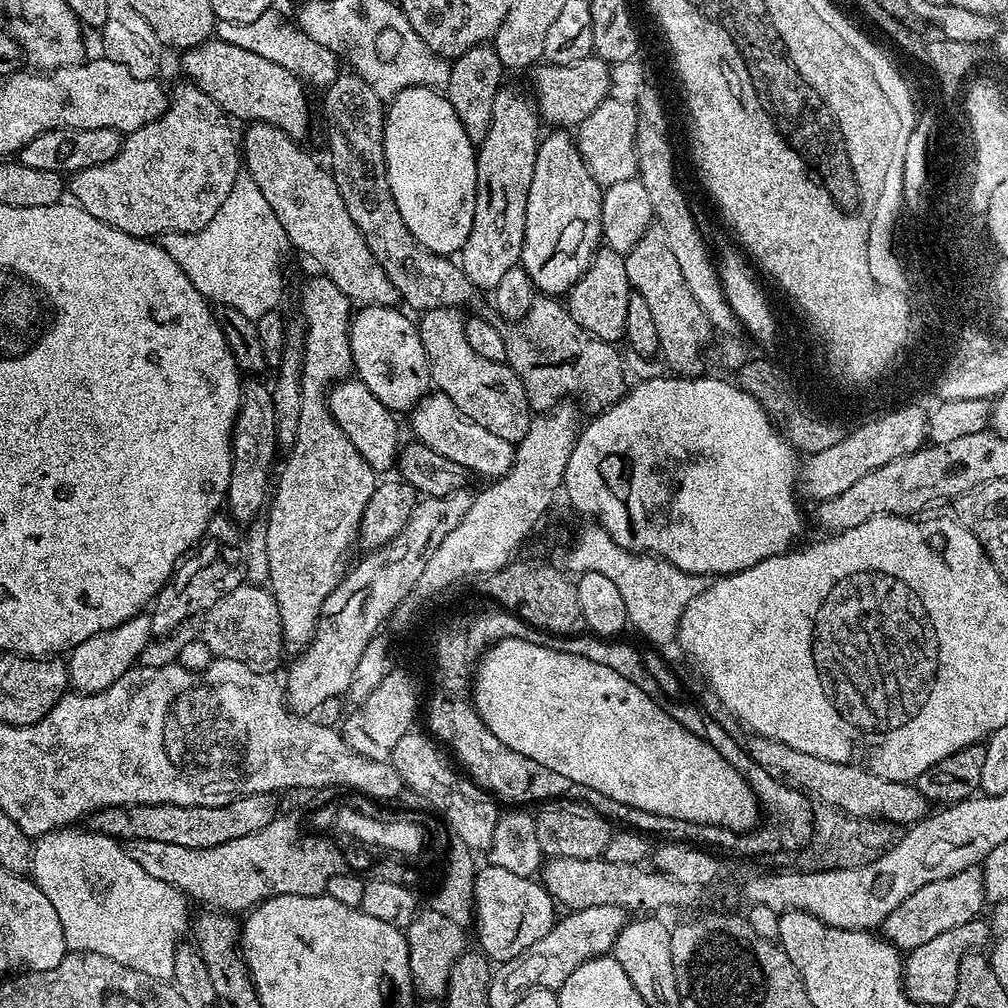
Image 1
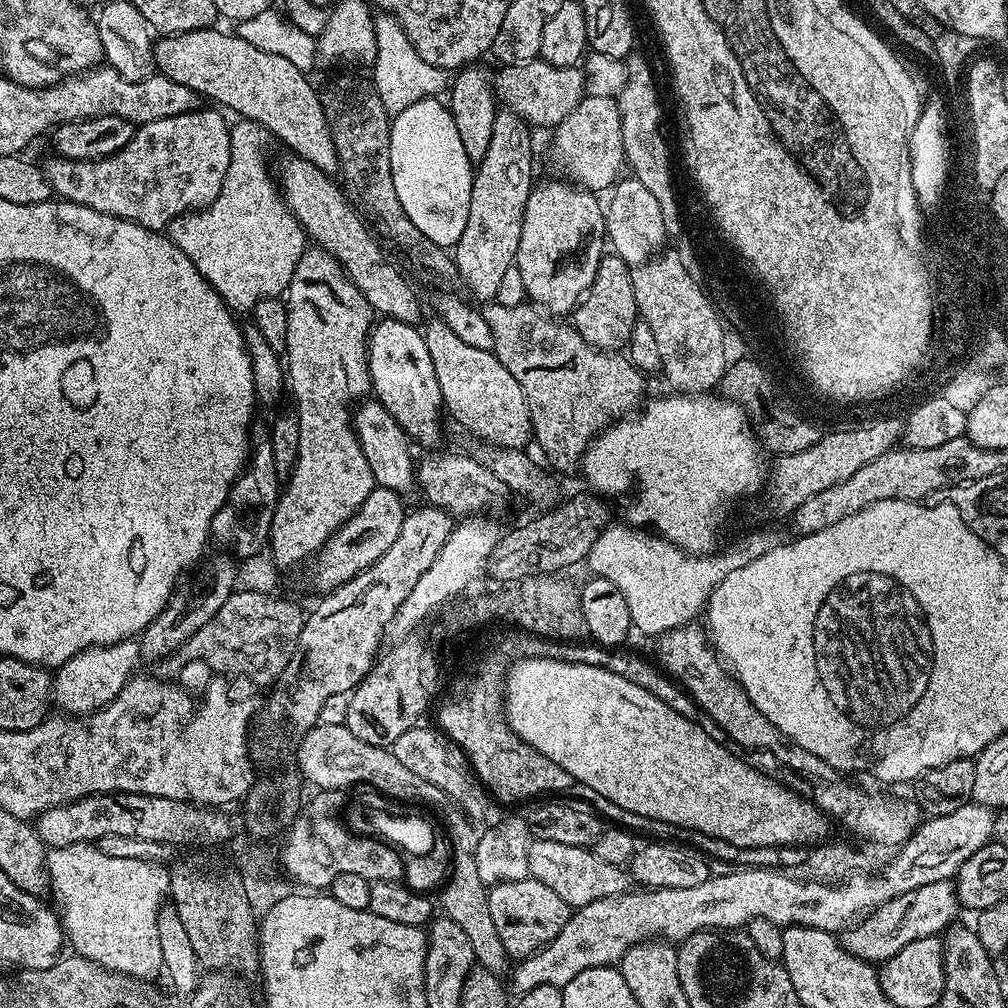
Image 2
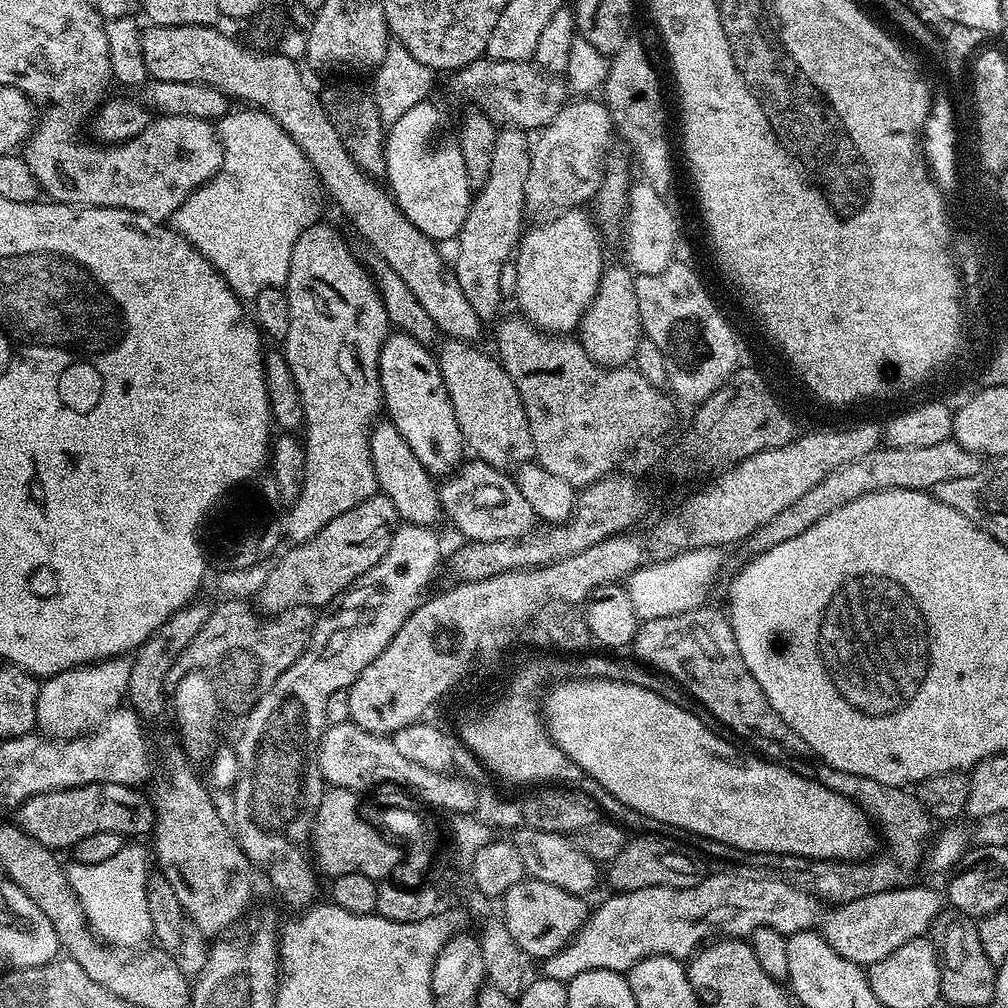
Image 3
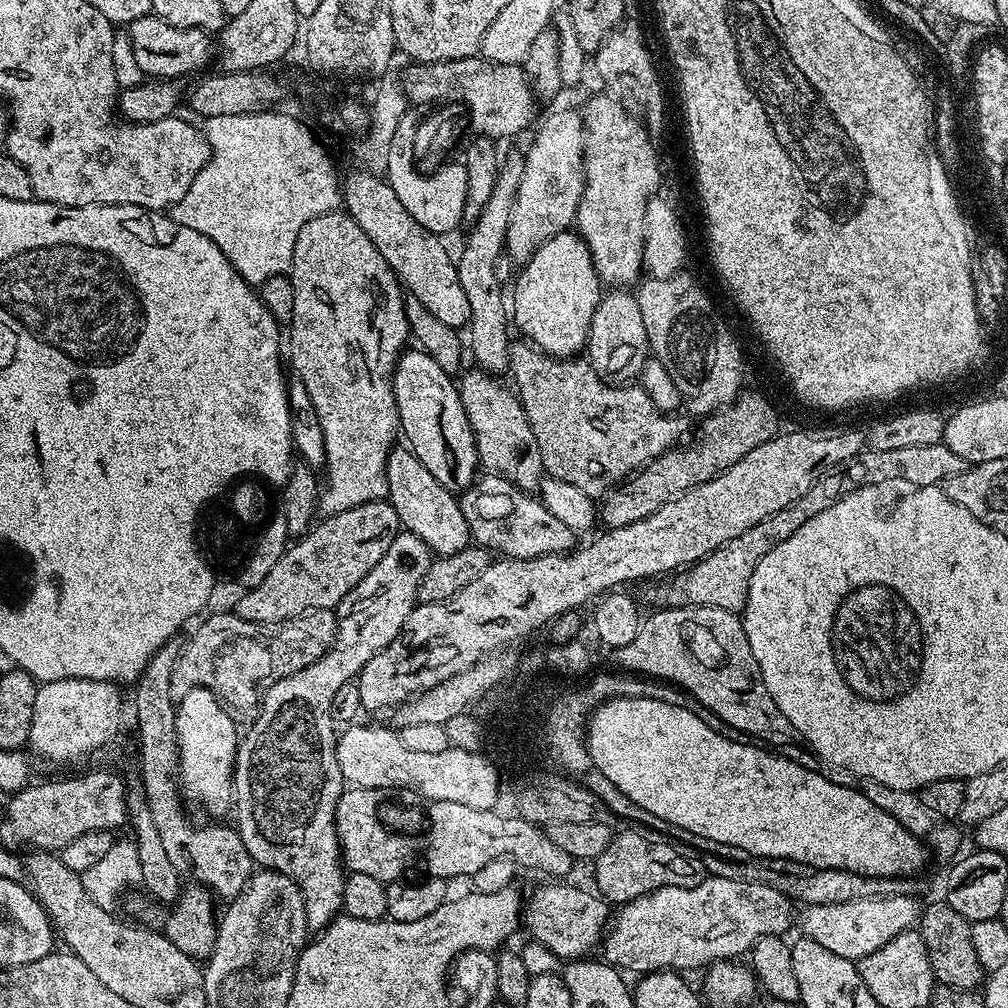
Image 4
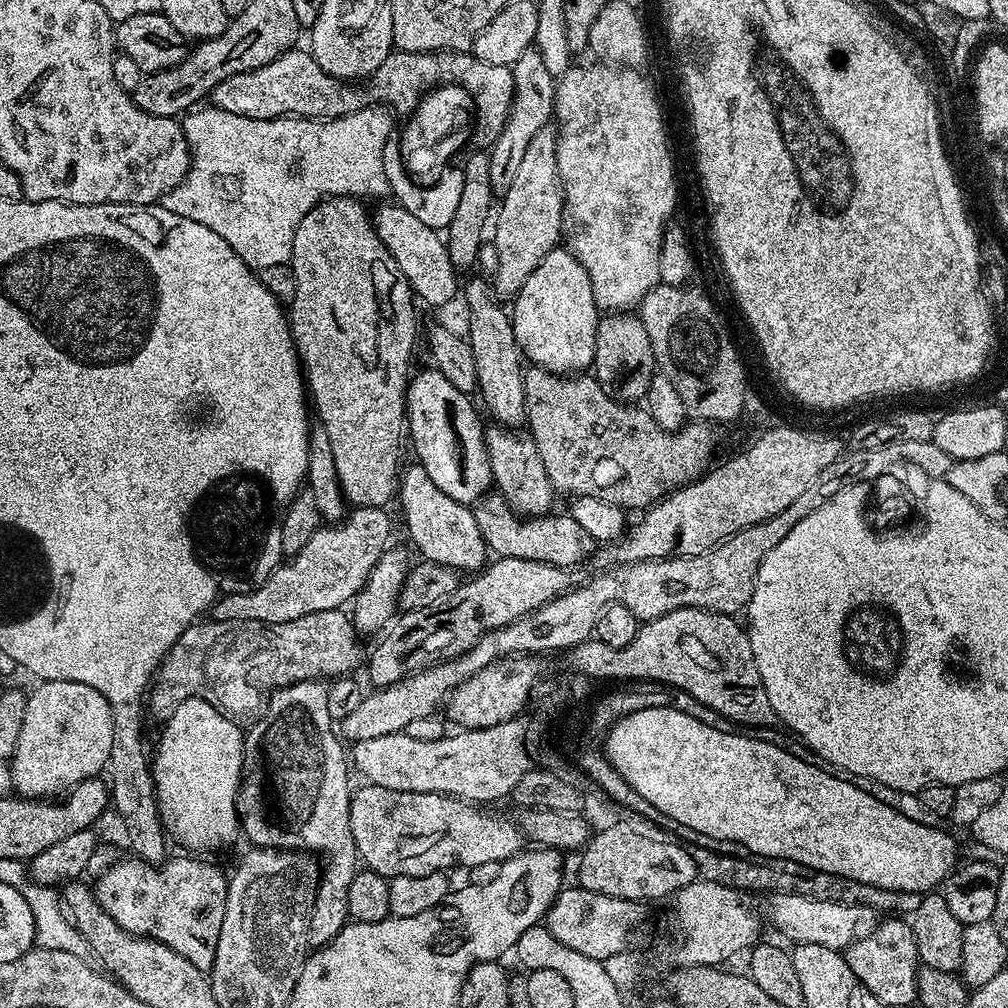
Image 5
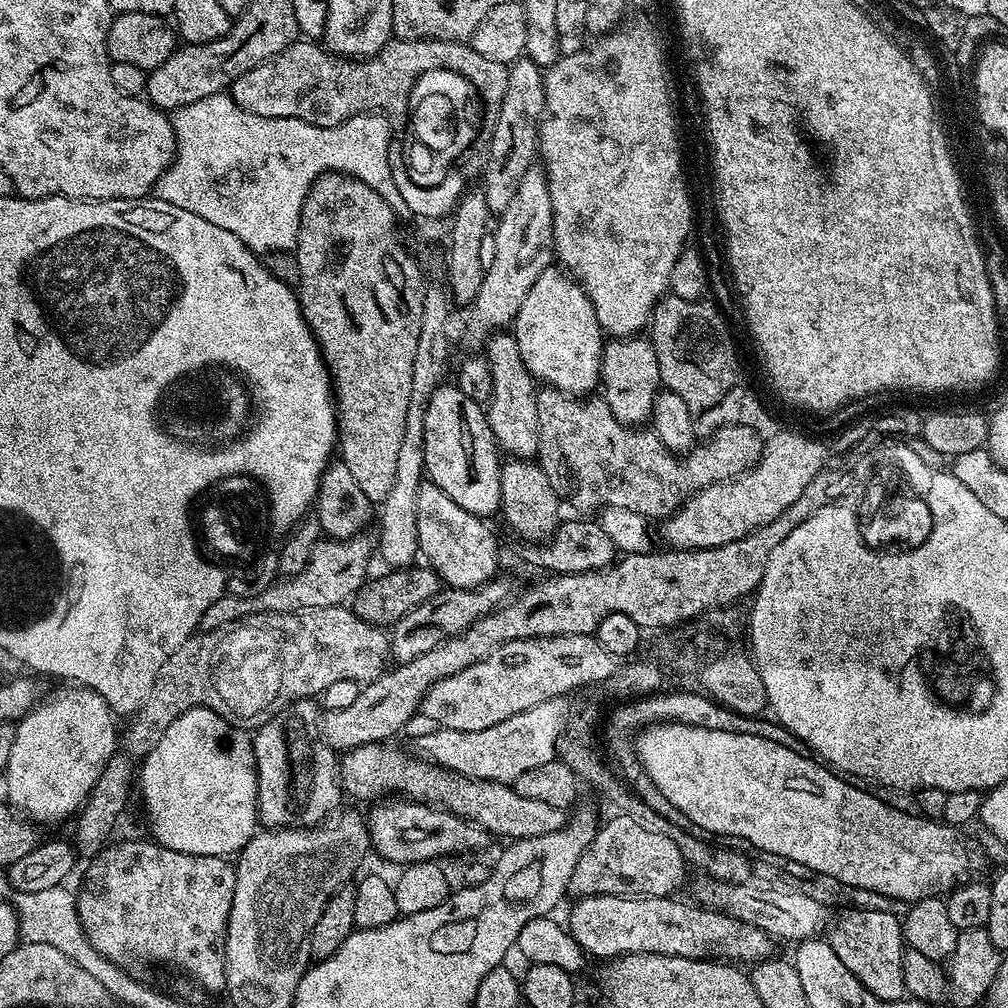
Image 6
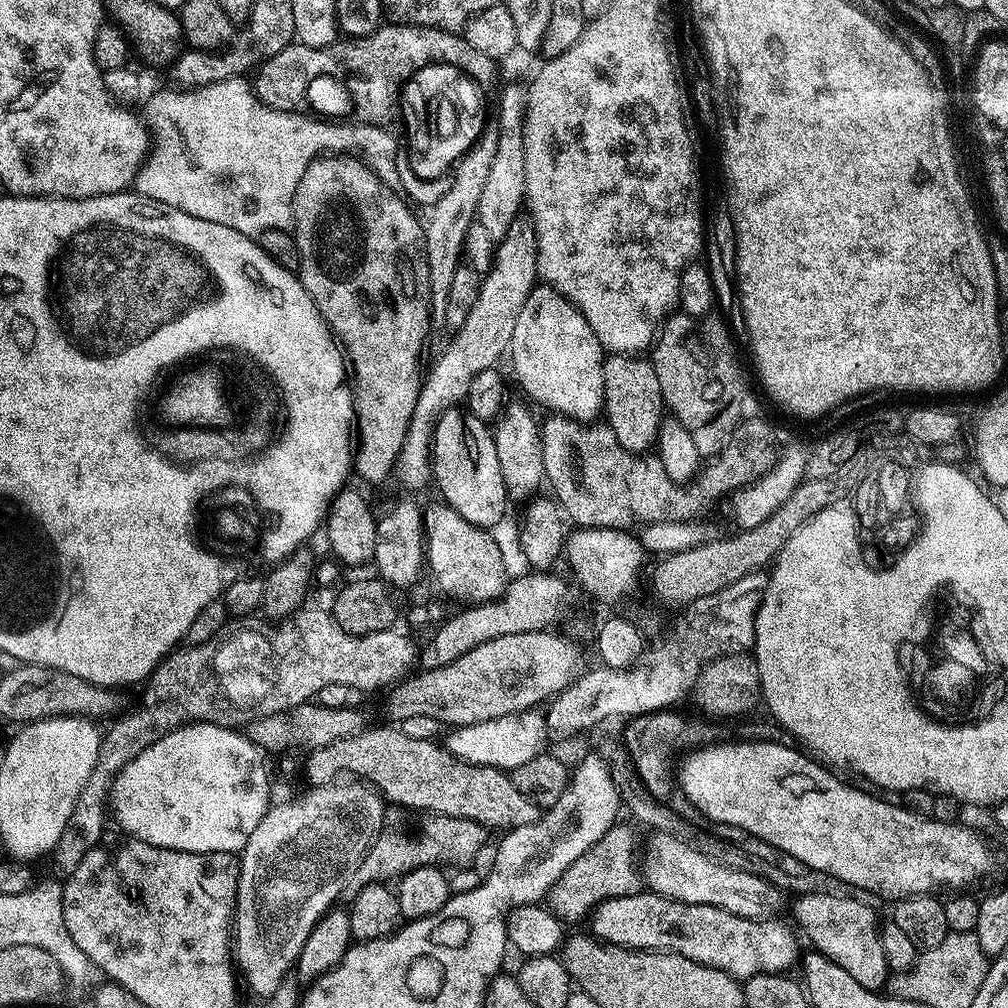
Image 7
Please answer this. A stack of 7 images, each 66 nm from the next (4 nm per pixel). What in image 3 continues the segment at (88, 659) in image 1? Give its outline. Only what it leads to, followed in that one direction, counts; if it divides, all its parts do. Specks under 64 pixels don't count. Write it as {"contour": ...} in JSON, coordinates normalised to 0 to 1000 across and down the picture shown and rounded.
{"contour":[[[112,651],[94,659],[81,659],[57,671],[47,672],[38,688],[39,725],[49,732],[71,734],[95,725],[116,702],[124,697],[131,656],[127,651]]]}

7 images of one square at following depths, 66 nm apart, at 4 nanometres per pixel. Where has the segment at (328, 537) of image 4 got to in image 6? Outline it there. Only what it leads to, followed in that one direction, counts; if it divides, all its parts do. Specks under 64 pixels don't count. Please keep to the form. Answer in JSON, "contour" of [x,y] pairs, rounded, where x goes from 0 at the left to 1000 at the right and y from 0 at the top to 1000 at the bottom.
{"contour":[[[365,530],[348,532],[346,536],[318,535],[312,542],[308,558],[295,571],[275,574],[273,579],[252,593],[218,591],[216,597],[211,597],[204,609],[200,609],[197,626],[216,625],[216,621],[228,621],[228,617],[236,617],[254,607],[299,607],[305,603],[340,600],[348,596],[366,574],[365,559],[369,550],[371,554],[371,536]]]}

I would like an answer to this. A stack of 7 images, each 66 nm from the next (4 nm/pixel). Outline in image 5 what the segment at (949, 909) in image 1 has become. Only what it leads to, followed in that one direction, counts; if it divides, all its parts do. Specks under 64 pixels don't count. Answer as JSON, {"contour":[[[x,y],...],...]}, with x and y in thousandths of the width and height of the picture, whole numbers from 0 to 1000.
{"contour":[[[772,885],[765,886],[761,893],[762,898],[756,901],[761,916],[763,913],[787,938],[807,937],[837,942],[846,933],[863,927],[871,916],[871,905],[859,898],[837,898]]]}

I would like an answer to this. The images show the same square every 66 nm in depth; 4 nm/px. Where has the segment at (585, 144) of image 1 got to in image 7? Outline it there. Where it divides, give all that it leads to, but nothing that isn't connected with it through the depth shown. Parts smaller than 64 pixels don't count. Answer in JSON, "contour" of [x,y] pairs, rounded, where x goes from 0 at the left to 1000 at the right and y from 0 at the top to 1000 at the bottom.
{"contour":[[[513,214],[491,245],[488,266],[477,277],[474,297],[465,314],[451,326],[452,331],[426,371],[424,368],[420,374],[413,402],[427,404],[423,409],[427,417],[459,400],[470,372],[491,364],[496,359],[496,353],[503,350],[515,311],[531,286],[534,275],[531,222],[525,215]]]}

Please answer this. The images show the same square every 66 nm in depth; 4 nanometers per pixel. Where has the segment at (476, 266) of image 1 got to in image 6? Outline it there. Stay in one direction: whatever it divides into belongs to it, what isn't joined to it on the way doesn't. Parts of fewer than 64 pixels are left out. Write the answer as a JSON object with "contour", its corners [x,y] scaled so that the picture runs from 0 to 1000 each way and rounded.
{"contour":[[[497,327],[484,334],[482,356],[488,376],[488,390],[482,398],[482,412],[488,434],[497,449],[508,454],[528,456],[534,446],[534,388],[533,378],[529,377],[518,351],[514,351],[514,339],[507,328]]]}

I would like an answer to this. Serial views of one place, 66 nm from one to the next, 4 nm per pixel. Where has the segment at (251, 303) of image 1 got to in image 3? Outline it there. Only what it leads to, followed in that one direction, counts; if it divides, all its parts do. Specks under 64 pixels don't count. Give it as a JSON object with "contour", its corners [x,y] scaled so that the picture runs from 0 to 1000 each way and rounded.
{"contour":[[[257,109],[227,110],[216,121],[218,144],[222,150],[220,165],[209,179],[190,190],[177,208],[169,215],[169,224],[178,234],[185,236],[212,263],[218,275],[228,284],[228,288],[239,299],[250,300],[260,288],[282,286],[288,272],[288,252],[292,240],[305,226],[318,217],[317,194],[319,184],[313,175],[312,165],[304,153],[276,125],[276,121]]]}

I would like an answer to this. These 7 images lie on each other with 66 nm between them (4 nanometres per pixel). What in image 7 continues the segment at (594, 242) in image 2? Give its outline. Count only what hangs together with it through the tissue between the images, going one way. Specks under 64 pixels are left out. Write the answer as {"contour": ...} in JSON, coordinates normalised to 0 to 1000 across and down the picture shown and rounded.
{"contour":[[[536,280],[522,296],[514,319],[511,320],[507,353],[508,369],[512,372],[517,387],[521,389],[519,392],[525,398],[533,397],[534,400],[548,405],[544,407],[580,419],[590,418],[596,412],[599,404],[599,344],[593,339],[589,327],[585,327],[585,319],[581,319],[579,313],[552,286]]]}

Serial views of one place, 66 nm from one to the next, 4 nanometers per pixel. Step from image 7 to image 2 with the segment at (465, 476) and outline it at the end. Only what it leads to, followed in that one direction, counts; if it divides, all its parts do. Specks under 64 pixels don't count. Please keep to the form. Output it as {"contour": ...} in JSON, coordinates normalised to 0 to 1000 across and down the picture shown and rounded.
{"contour":[[[381,315],[370,320],[365,330],[365,367],[372,396],[391,411],[391,419],[395,419],[412,439],[414,437],[422,440],[422,445],[432,445],[437,437],[437,409],[438,413],[440,396],[438,387],[435,387],[435,375],[431,375],[431,361],[427,359],[420,328],[398,317]]]}

